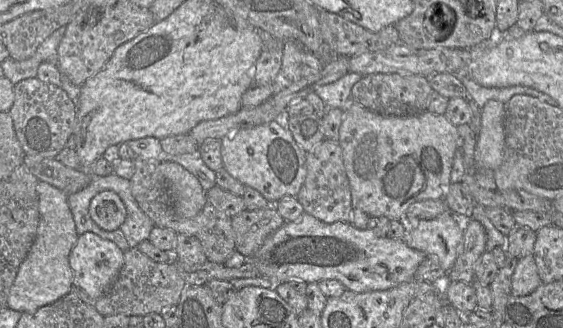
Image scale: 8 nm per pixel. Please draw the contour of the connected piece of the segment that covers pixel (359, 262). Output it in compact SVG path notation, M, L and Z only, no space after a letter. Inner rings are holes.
M304 212L295 221L285 222L273 232L247 261L256 265L261 277L275 282L303 281L308 284L331 279L341 282L347 290L362 293L387 290L412 280L417 267L425 258L423 252L409 247L406 240L379 237L369 228L358 229L349 222L325 223Z

